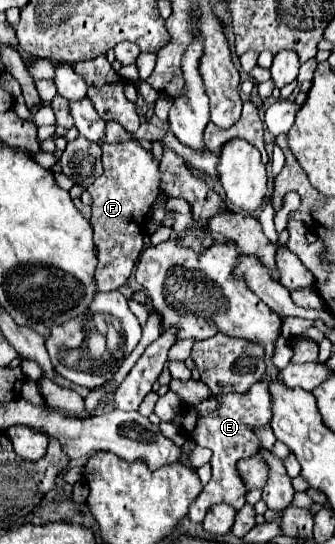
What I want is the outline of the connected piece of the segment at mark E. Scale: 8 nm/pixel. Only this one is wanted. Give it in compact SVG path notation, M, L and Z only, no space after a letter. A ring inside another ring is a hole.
M262 378L246 394L218 394L218 396L210 396L210 398L186 408L184 420L182 420L184 432L198 446L212 450L212 460L210 460L212 478L202 488L202 492L198 494L194 504L190 506L188 516L192 522L202 522L206 510L214 504L226 502L226 504L234 506L236 510L246 504L248 488L246 488L242 476L238 474L236 462L242 458L250 458L260 450L260 440L254 434L254 430L260 426L268 426L272 420L272 398L270 398L268 386L270 386L270 380Z

